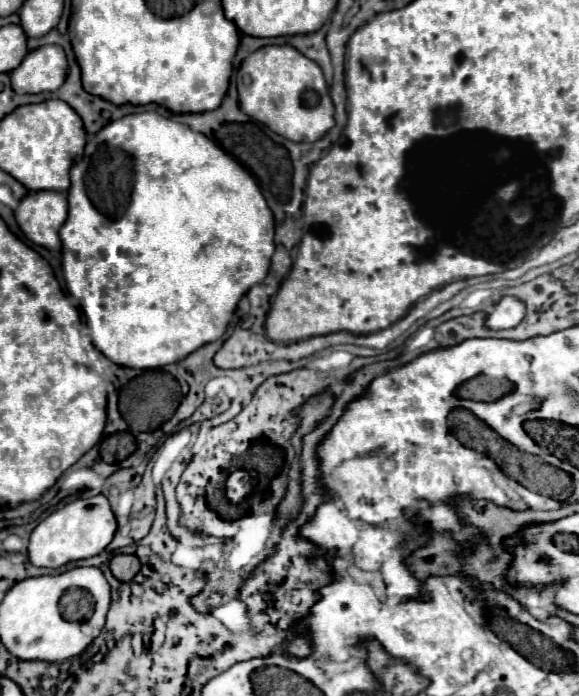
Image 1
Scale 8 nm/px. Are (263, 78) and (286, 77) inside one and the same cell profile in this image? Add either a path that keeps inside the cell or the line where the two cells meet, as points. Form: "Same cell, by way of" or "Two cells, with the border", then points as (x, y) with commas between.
Same cell, by way of (274, 77)

